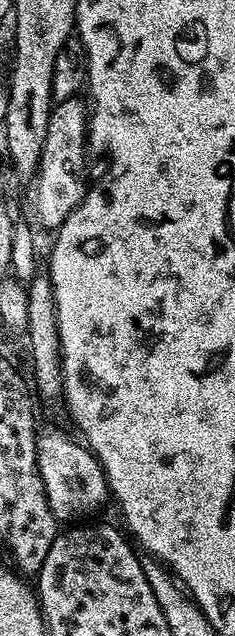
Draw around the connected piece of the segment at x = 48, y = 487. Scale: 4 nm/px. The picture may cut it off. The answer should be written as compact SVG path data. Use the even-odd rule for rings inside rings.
M47 428L35 437L37 464L41 478L45 482L45 494L49 498L49 510L53 510L56 521L83 522L106 500L109 500L107 475L99 464L99 459L91 453L86 443L59 428ZM79 443L79 444L78 444Z

